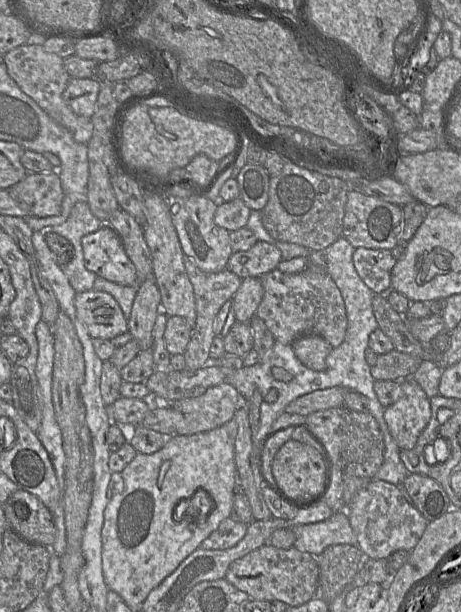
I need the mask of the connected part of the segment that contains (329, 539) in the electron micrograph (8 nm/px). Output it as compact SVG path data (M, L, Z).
M347 506L344 510L335 511L327 520L292 527L295 533L294 547L313 556L319 556L323 551L336 544L358 546L357 537L347 516Z

